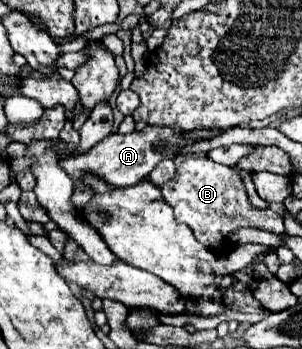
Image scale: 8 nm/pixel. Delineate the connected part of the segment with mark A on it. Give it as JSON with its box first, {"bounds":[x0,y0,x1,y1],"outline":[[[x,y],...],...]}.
{"bounds":[59,126,199,208],"outline":[[[145,126],[141,132],[135,130],[131,134],[111,134],[109,138],[105,138],[105,142],[95,144],[87,154],[83,154],[83,156],[65,156],[59,162],[61,162],[63,170],[73,178],[75,206],[83,208],[83,204],[89,202],[89,198],[91,198],[91,190],[87,190],[83,186],[83,174],[93,172],[95,176],[103,178],[107,184],[119,186],[119,188],[133,186],[139,180],[143,180],[145,176],[149,176],[149,172],[163,158],[177,158],[179,150],[183,146],[191,146],[191,144],[197,144],[197,142],[199,140],[189,140],[185,130],[175,130],[171,126]]]}

